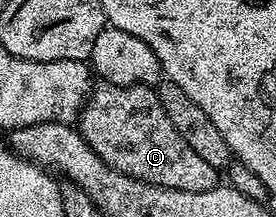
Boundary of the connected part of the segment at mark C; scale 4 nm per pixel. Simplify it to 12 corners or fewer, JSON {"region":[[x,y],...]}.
{"region":[[97,83],[78,130],[102,162],[174,190],[217,187],[155,87]]}

